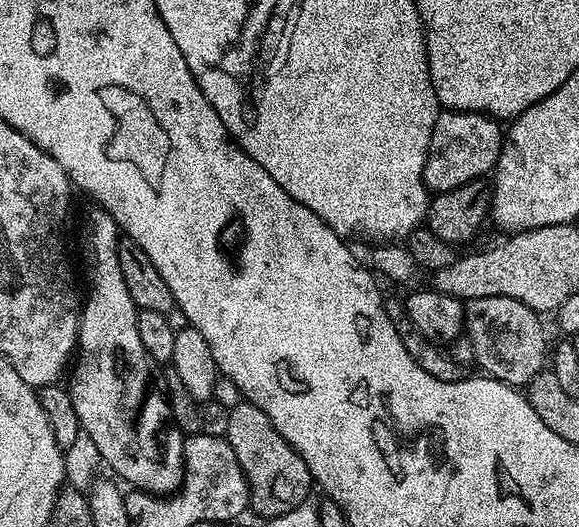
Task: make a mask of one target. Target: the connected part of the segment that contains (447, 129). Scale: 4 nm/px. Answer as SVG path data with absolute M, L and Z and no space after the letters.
M443 110L439 114L436 125L432 129L432 141L428 161L424 161L424 181L426 190L431 193L456 189L460 185L470 183L473 179L489 176L498 163L502 152L504 127L499 120L492 119L488 115L480 115L477 111L451 111Z

